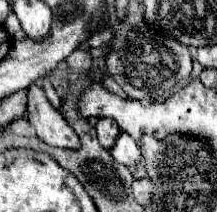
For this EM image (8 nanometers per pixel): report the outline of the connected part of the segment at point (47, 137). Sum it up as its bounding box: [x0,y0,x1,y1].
[27,82,79,148]

